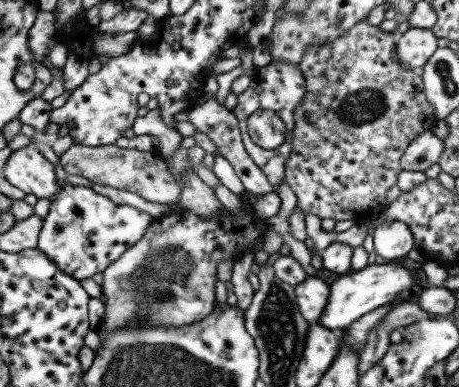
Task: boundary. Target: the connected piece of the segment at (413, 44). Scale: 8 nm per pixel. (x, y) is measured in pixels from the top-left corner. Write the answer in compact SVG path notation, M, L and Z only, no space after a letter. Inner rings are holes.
M409 28L397 37L395 55L403 62L404 67L418 72L438 49L436 40L429 28Z

